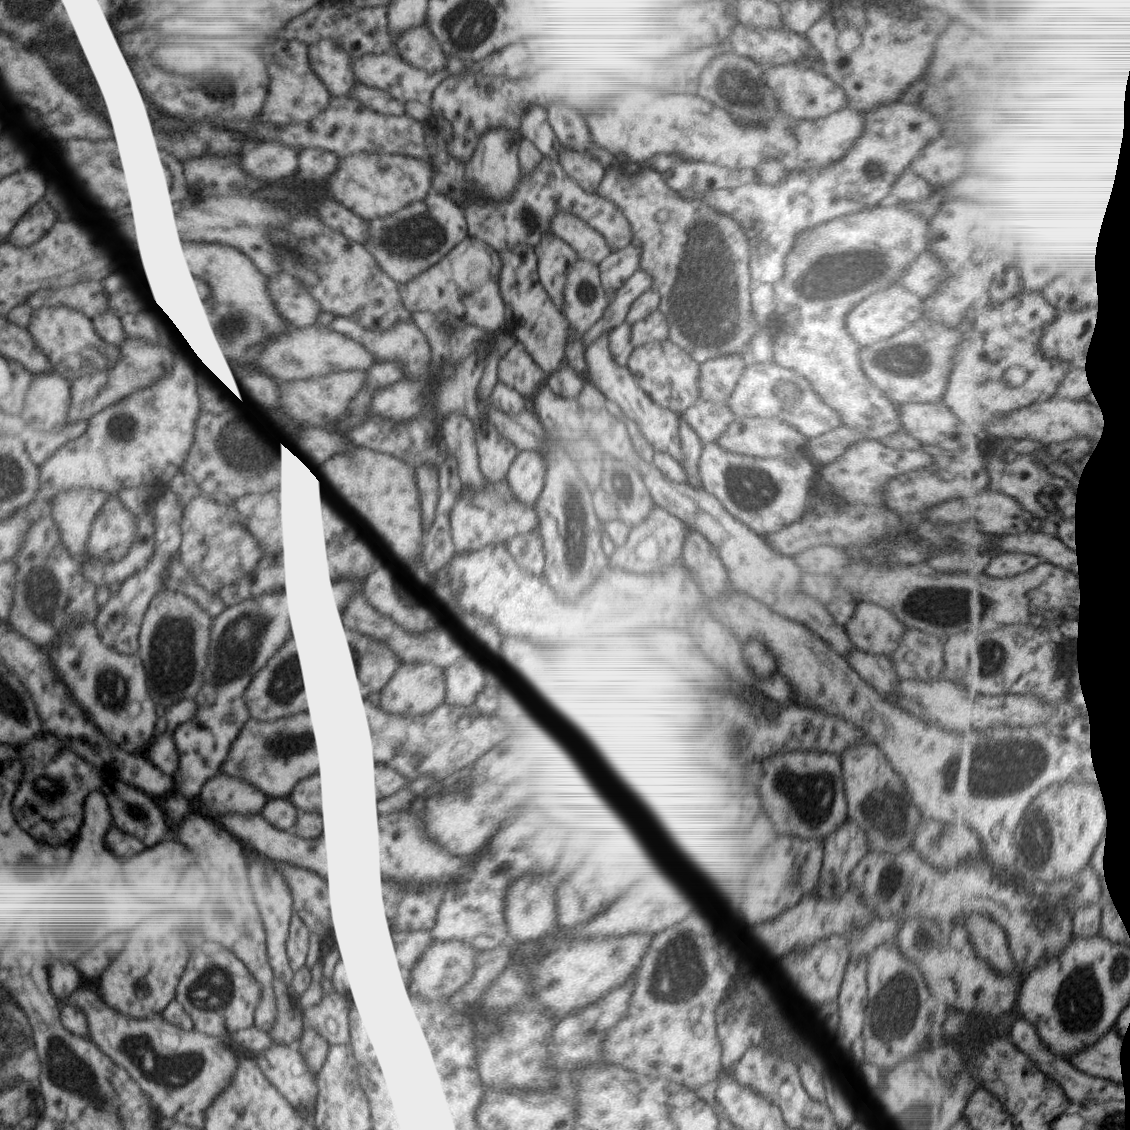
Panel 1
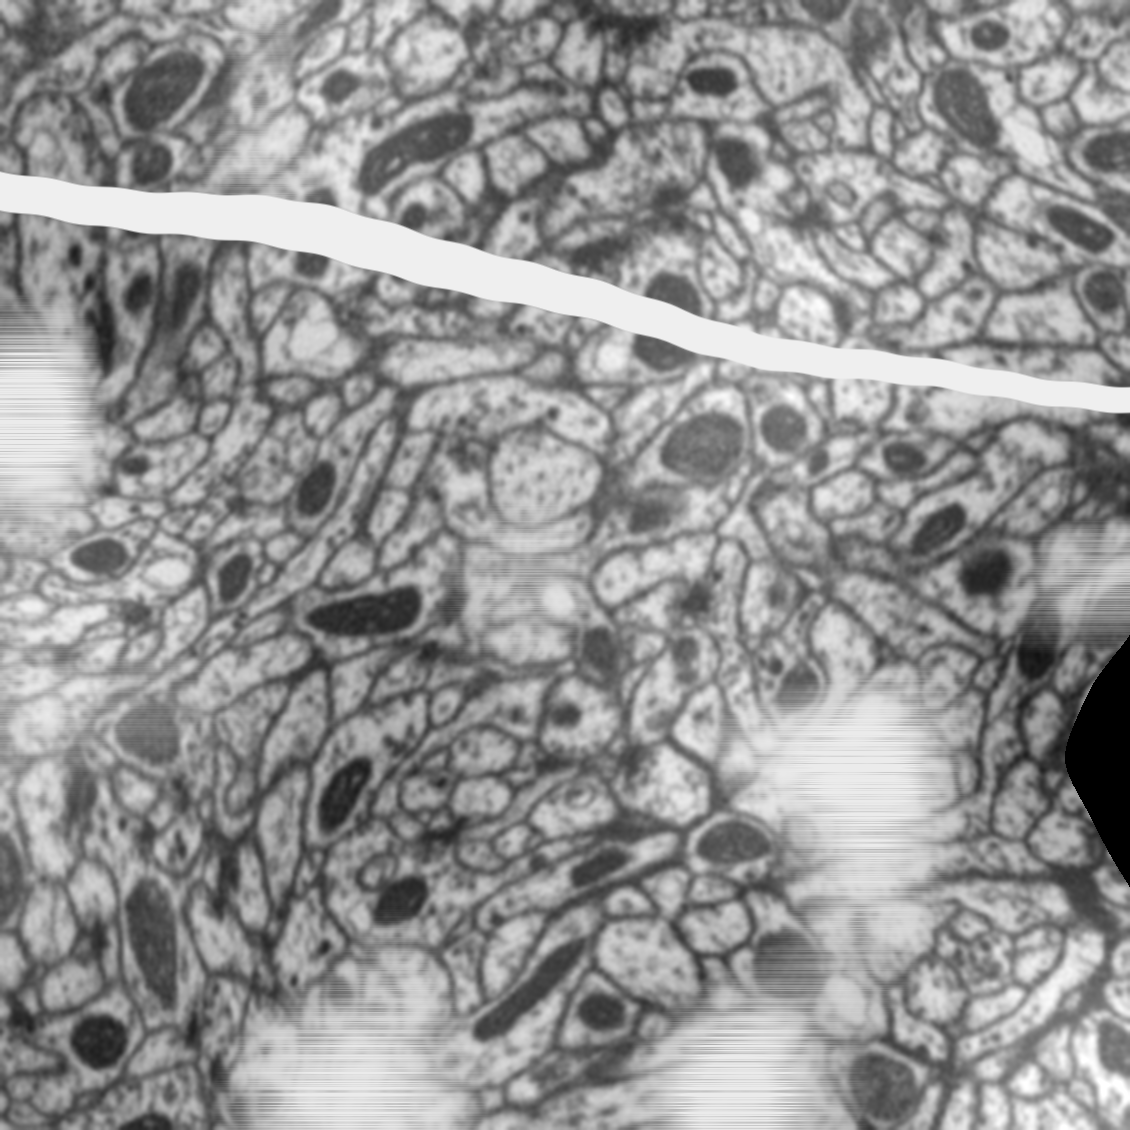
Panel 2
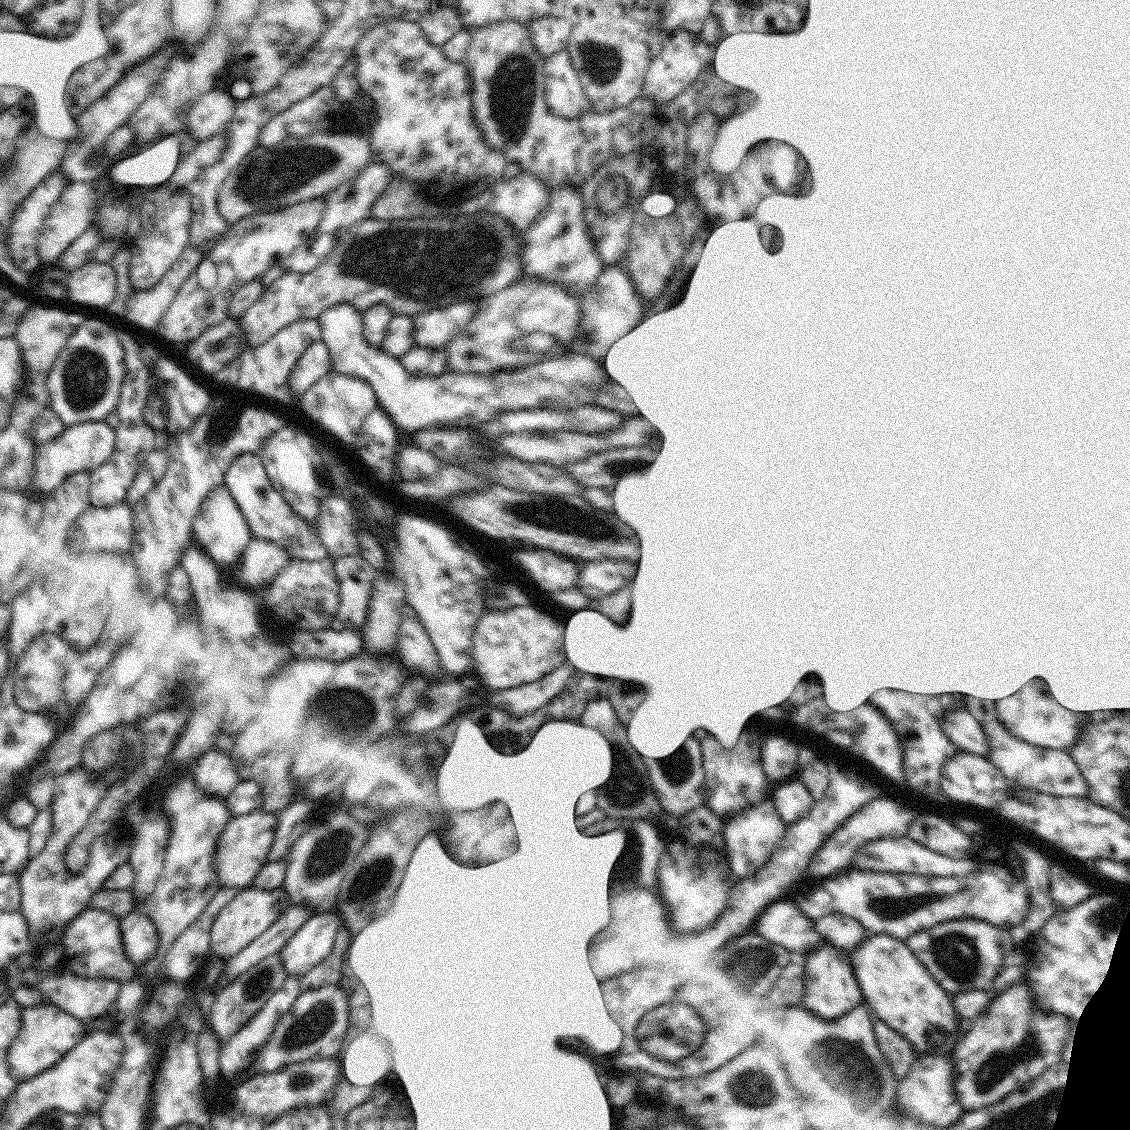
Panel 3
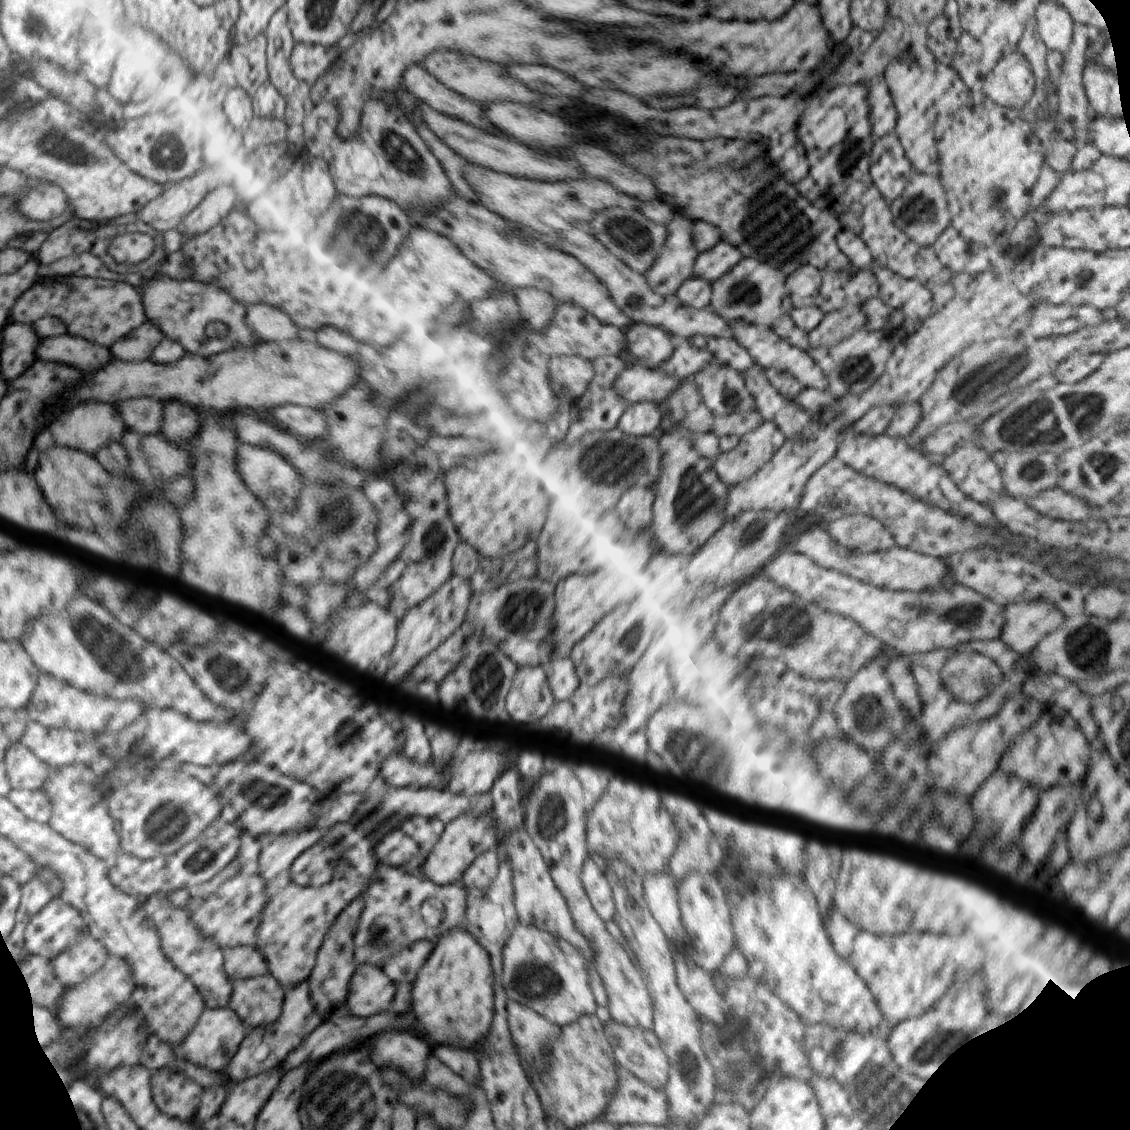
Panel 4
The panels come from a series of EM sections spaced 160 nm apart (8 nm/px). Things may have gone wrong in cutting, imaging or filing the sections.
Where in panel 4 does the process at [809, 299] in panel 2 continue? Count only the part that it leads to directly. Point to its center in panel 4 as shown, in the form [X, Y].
[142, 414]

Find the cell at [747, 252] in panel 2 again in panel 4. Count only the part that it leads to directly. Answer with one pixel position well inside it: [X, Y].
[138, 344]

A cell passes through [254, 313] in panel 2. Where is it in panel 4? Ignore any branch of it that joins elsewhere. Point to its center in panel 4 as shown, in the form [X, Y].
[473, 147]

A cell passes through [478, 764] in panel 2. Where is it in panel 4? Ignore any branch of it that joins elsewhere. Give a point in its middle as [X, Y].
[527, 695]

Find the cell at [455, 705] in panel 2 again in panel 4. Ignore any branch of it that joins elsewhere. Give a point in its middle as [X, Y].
[562, 682]

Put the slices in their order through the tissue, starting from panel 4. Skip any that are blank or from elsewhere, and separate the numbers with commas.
4, 1, 3, 2

